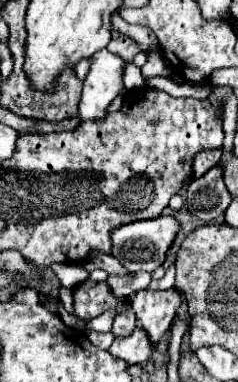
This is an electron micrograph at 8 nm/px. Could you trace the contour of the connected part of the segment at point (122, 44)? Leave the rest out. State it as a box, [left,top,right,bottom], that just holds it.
[108,31,140,59]

